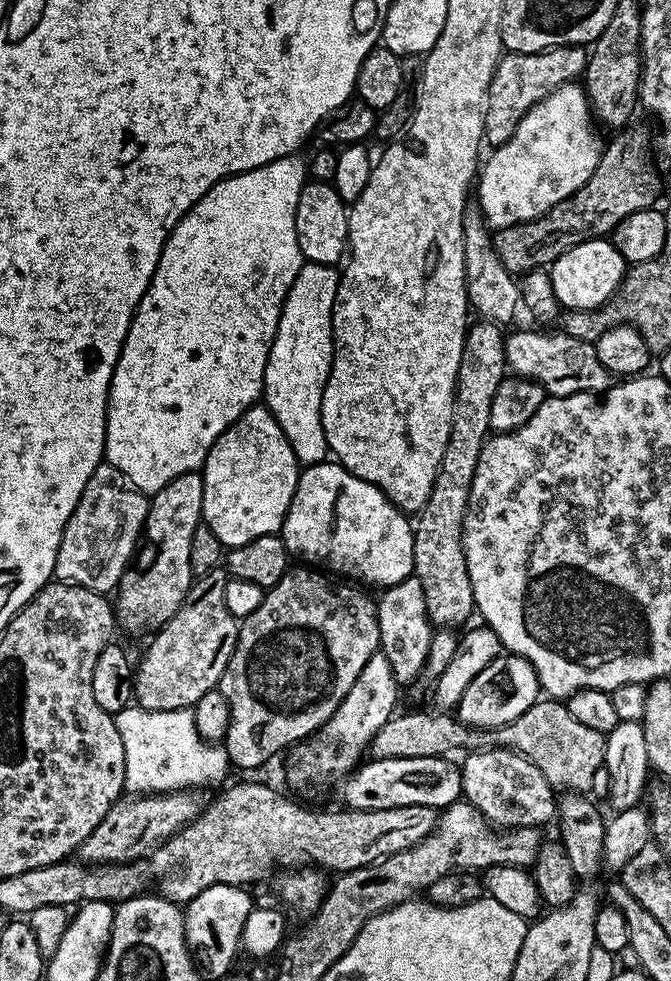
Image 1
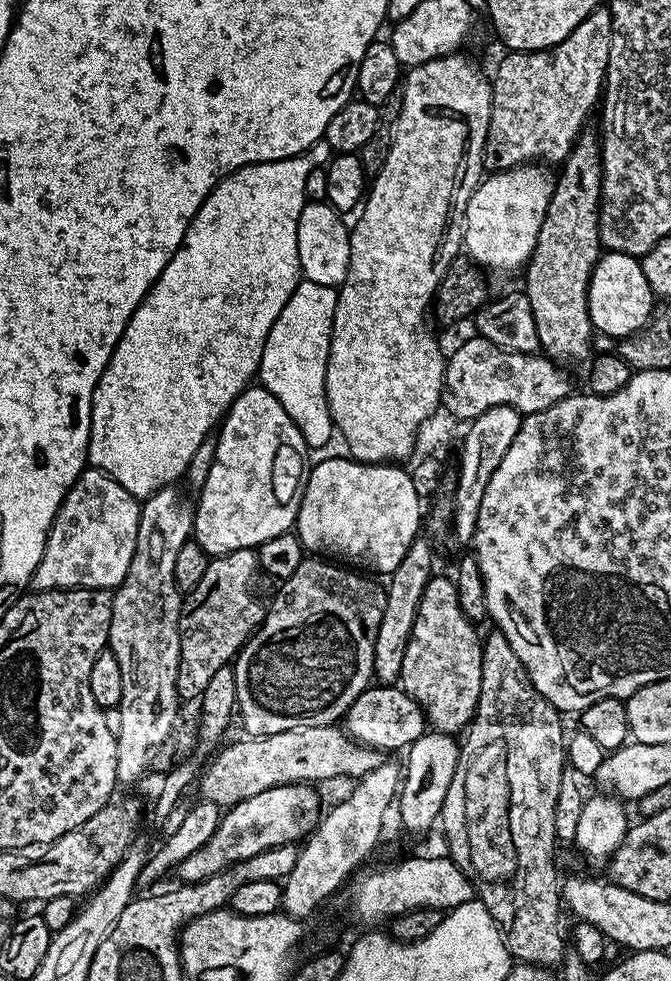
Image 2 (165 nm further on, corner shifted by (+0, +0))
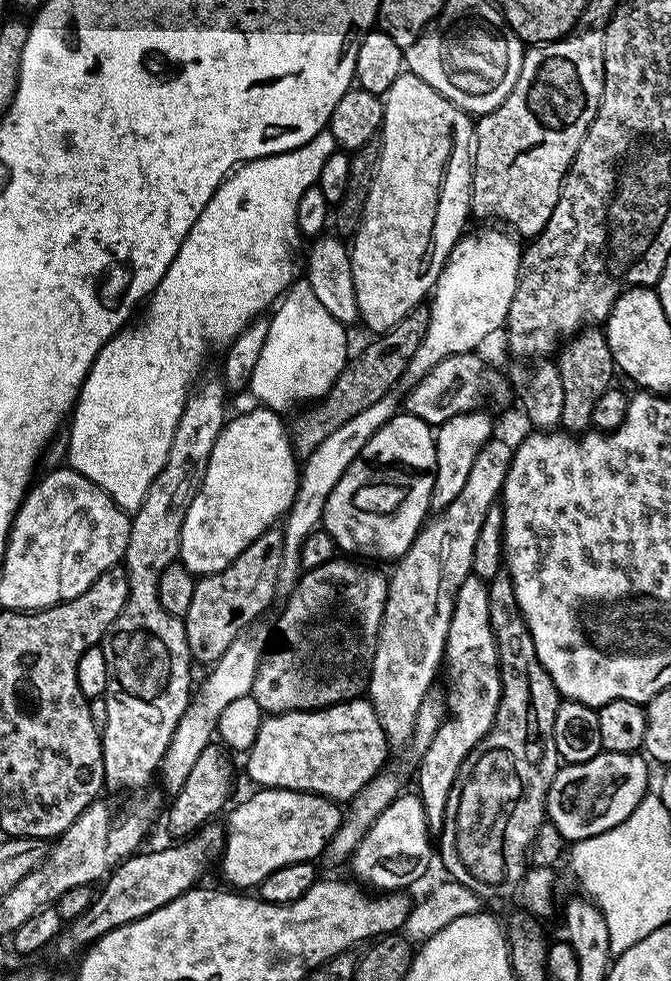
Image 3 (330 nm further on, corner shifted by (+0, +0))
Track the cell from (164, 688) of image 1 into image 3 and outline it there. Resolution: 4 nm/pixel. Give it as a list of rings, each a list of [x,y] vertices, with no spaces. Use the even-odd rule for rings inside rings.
[[[273,526],[250,542],[250,546],[246,546],[230,566],[197,579],[190,610],[182,618],[188,649],[197,665],[215,664],[222,654],[226,654],[226,646],[230,646],[230,642],[234,642],[234,638],[255,621],[252,619],[271,606],[272,599],[278,596],[278,566],[282,566],[283,553],[283,531]]]

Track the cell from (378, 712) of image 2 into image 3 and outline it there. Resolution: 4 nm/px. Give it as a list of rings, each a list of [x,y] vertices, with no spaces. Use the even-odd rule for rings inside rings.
[[[345,698],[338,704],[307,712],[278,712],[263,717],[257,738],[246,753],[248,776],[261,788],[313,792],[327,800],[349,802],[385,767],[390,745],[371,700]]]

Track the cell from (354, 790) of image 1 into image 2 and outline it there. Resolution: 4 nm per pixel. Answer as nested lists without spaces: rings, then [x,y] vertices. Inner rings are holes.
[[[308,782],[274,786],[270,790],[262,790],[262,794],[254,794],[254,798],[246,798],[233,804],[221,815],[213,837],[179,865],[178,874],[181,876],[179,879],[186,884],[196,884],[199,880],[218,875],[233,864],[239,864],[241,860],[249,860],[271,848],[277,848],[282,844],[293,844],[307,837],[315,831],[322,817],[320,796],[312,788],[315,787]]]

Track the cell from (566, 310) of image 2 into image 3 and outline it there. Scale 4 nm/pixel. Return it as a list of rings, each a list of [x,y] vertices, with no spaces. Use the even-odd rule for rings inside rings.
[[[596,326],[585,327],[571,337],[558,352],[563,389],[559,427],[565,432],[583,434],[592,428],[594,405],[597,404],[598,398],[602,398],[607,388],[613,387],[612,375],[617,375],[618,372],[614,358],[610,354],[608,337],[601,329],[600,332],[598,329],[599,327]]]

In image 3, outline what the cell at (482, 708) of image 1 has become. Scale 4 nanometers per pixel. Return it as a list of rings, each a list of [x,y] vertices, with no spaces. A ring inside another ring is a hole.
[[[414,792],[401,793],[379,814],[351,855],[353,877],[359,883],[382,892],[409,889],[427,872],[431,860],[434,860],[430,839],[432,833],[419,795]]]

